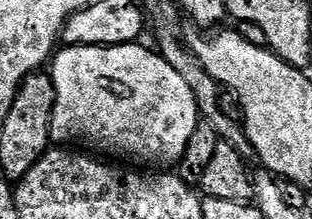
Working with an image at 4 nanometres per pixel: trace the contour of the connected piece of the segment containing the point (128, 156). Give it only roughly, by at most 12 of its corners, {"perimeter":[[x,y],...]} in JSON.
{"perimeter":[[135,43],[60,47],[51,139],[171,170],[193,90]]}

